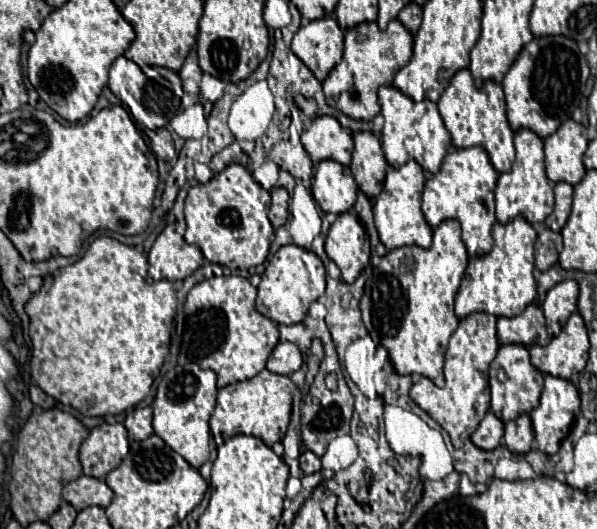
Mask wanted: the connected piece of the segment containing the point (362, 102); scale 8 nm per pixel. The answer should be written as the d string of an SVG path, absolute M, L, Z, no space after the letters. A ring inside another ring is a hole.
M393 20L393 24L389 24L385 32L381 32L375 22L365 22L357 28L349 28L345 36L347 40L343 60L325 78L322 83L323 92L327 103L345 116L369 122L381 110L377 102L377 88L391 86L395 72L411 60L413 36L399 20Z

